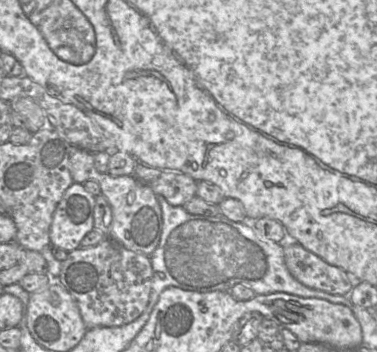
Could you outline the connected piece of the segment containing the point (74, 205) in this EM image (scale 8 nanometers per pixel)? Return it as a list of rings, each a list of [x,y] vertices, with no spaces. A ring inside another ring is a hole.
[[[73,182],[64,192],[50,226],[51,246],[71,252],[94,230],[96,198],[82,183]]]

